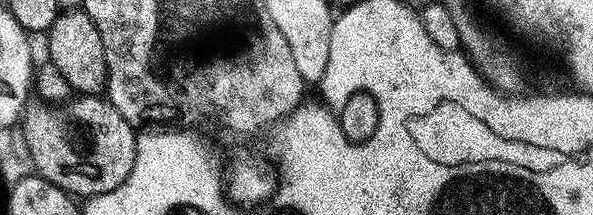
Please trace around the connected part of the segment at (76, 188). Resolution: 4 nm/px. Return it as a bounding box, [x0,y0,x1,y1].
[22,95,137,199]

